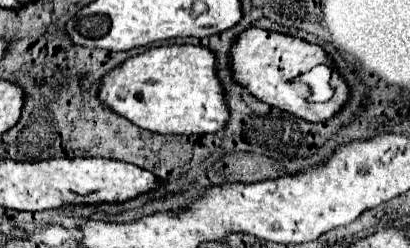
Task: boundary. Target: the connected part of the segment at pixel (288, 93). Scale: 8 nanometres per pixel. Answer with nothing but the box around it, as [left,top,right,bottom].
[228,28,348,122]

